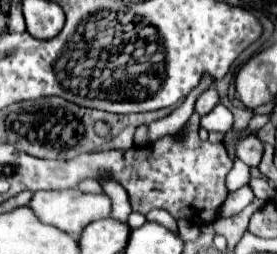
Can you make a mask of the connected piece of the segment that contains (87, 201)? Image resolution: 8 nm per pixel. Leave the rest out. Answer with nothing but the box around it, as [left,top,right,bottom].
[29,189,111,235]

